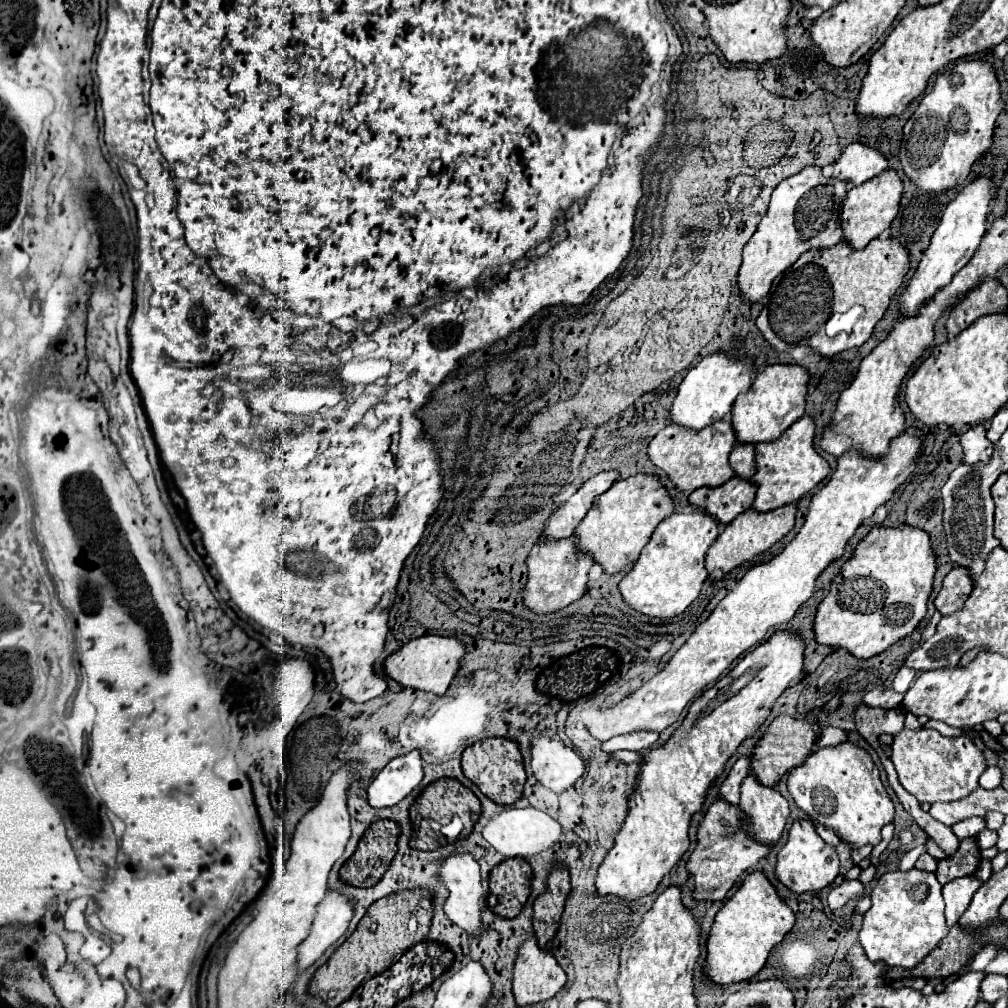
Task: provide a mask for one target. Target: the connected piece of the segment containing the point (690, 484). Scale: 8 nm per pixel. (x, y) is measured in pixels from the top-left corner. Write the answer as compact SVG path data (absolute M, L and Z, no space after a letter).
M728 418L716 422L700 432L686 430L680 426L666 426L648 444L648 460L656 468L664 470L666 476L672 480L672 484L680 492L690 494L702 486L716 488L734 476L734 470L728 466L728 456L730 456L730 450L734 448L734 444L736 444L736 434L734 434Z

